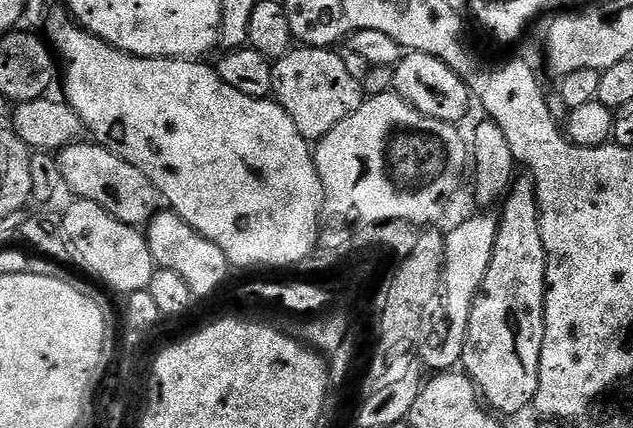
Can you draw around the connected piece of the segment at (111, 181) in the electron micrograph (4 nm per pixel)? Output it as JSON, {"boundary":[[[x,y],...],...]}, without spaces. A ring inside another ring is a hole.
{"boundary":[[[79,141],[73,145],[66,145],[65,148],[58,150],[57,160],[59,162],[59,175],[64,186],[75,192],[74,196],[84,201],[96,202],[105,206],[114,217],[127,225],[141,227],[147,224],[154,217],[159,203],[159,196],[149,179],[141,171],[138,171],[131,163],[126,163],[116,153],[109,151],[103,145],[93,141]]]}

